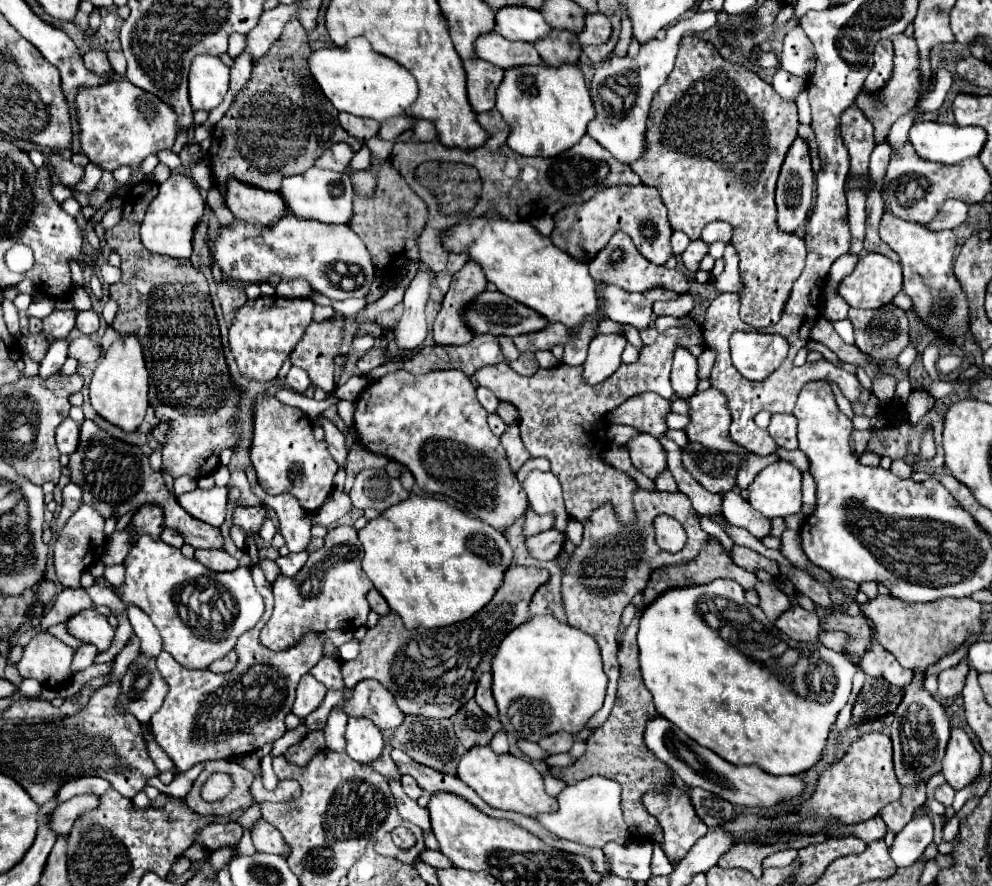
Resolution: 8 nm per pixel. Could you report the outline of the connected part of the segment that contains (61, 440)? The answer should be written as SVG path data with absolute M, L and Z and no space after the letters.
M66 418L58 428L56 428L56 444L62 454L72 454L78 446L78 436L80 436L80 424L76 424L72 418Z

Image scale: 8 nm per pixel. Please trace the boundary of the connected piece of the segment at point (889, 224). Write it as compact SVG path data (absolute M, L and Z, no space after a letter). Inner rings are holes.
M884 212L880 220L880 240L884 240L900 256L904 270L902 290L912 298L914 310L920 314L920 318L952 344L962 344L964 334L968 332L968 302L952 272L952 258L956 248L954 232L932 232L922 224L912 224L892 216L892 212Z

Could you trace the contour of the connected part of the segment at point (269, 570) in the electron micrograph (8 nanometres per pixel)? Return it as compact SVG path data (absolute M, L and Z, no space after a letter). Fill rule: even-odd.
M260 560L260 564L258 564L260 568L262 568L262 572L264 572L264 576L266 576L266 580L272 584L282 572L280 572L280 568L278 568L278 564L274 562L274 560Z

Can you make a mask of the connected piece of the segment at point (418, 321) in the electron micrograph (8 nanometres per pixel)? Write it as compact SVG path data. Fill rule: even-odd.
M418 262L418 272L408 284L404 292L404 314L400 318L398 328L394 330L396 342L402 350L416 350L422 346L426 338L426 318L424 318L424 306L430 298L430 272L422 262Z

